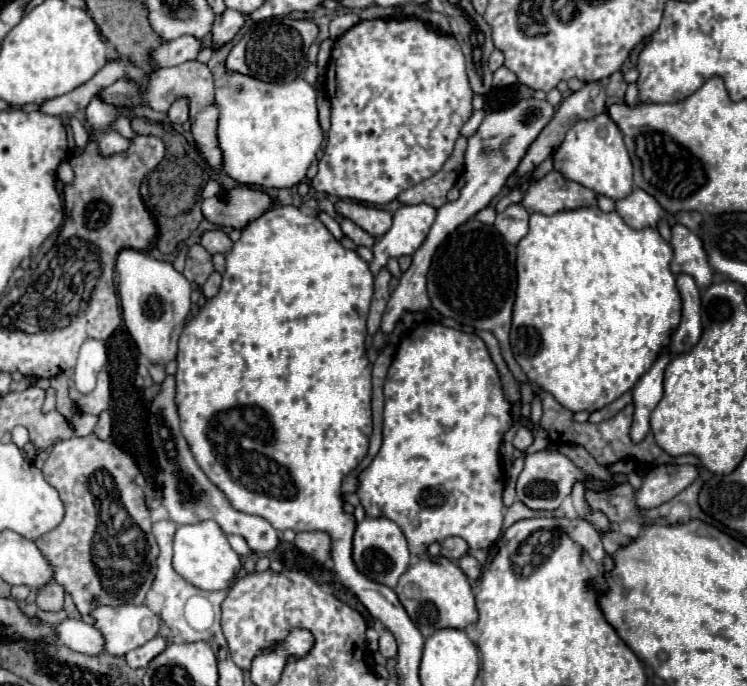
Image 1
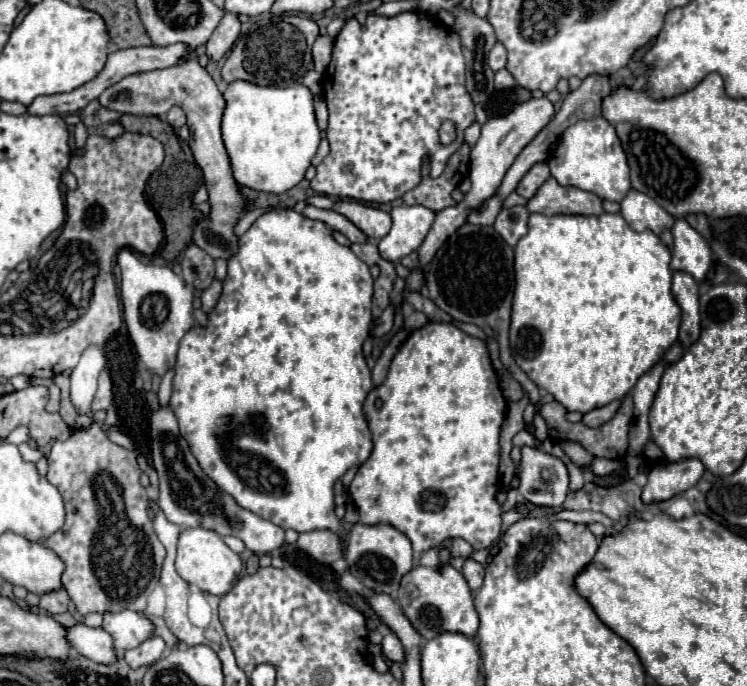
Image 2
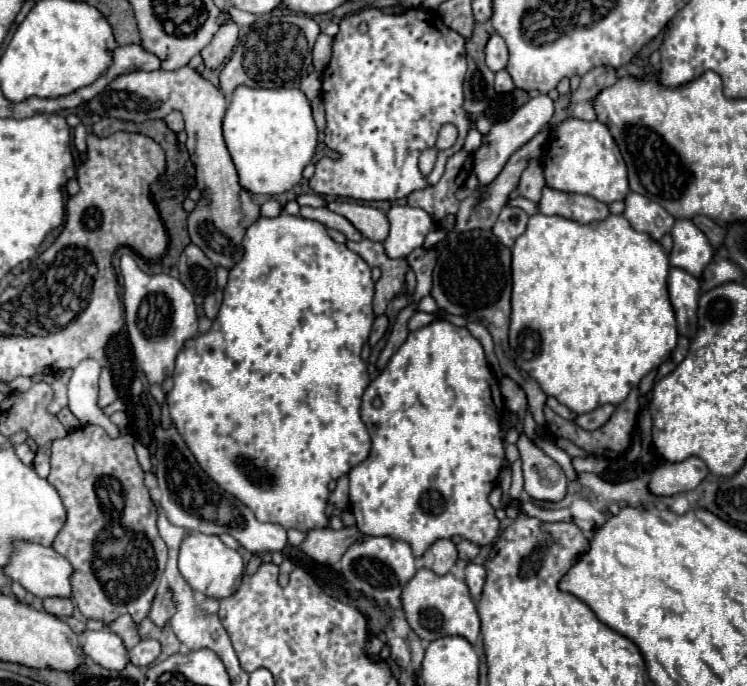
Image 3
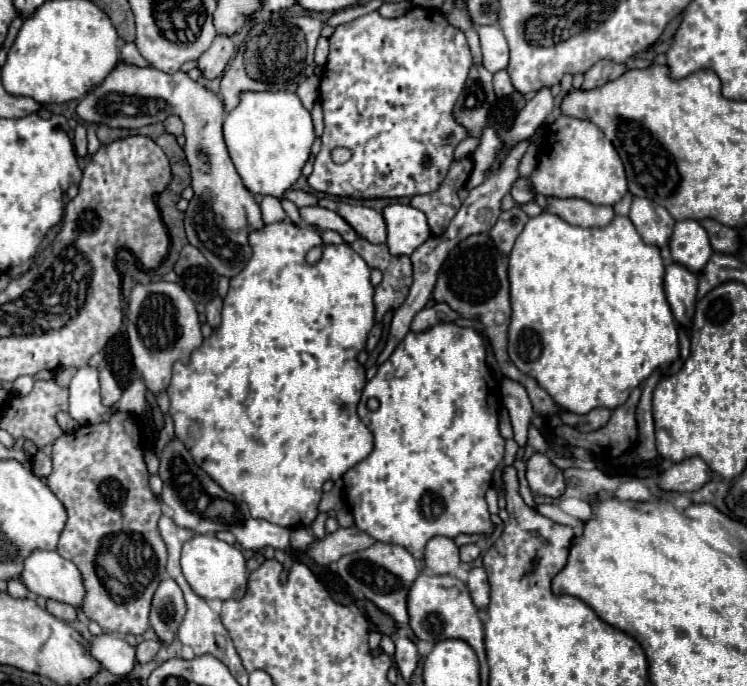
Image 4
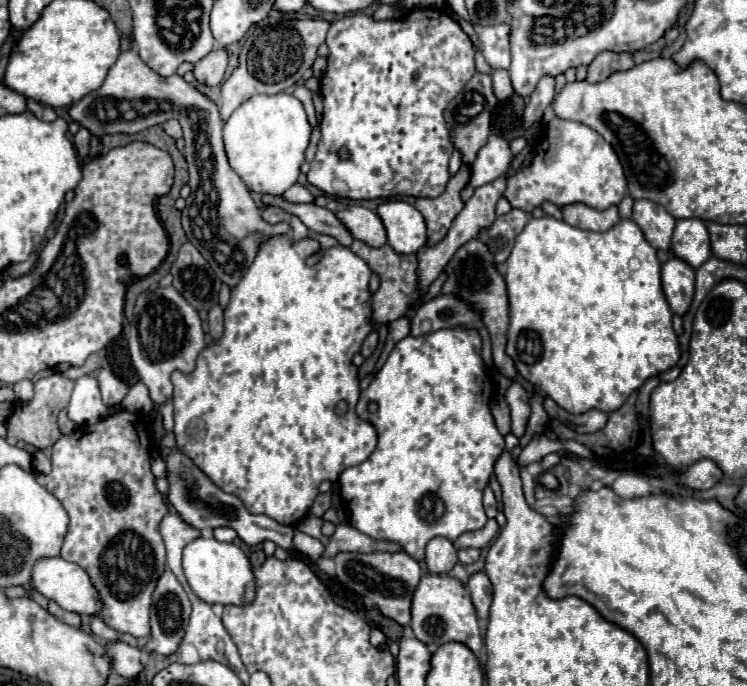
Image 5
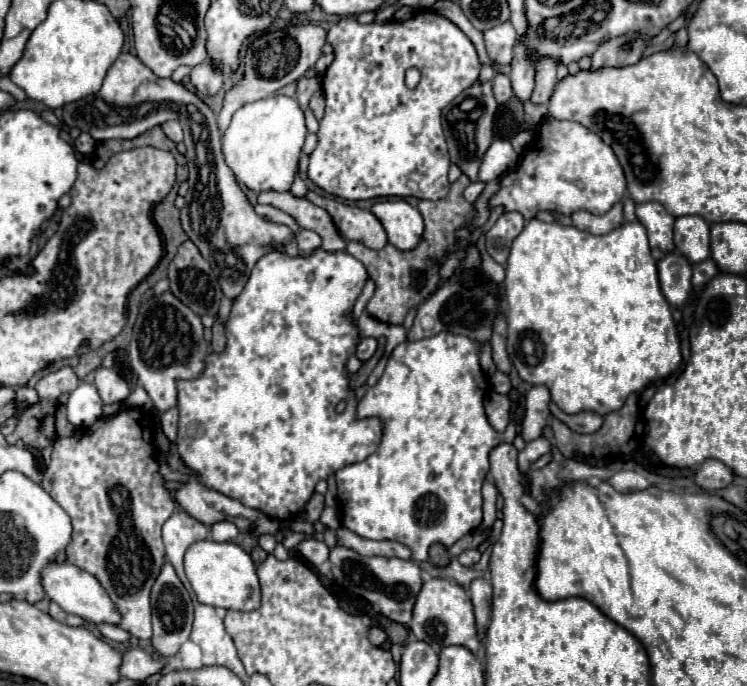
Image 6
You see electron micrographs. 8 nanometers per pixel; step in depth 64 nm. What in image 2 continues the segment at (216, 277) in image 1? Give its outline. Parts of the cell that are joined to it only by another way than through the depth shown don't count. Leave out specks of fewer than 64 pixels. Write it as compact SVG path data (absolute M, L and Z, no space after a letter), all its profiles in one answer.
M214 278L214 282L202 292L202 308L204 308L204 312L210 312L214 308L220 292L222 292L222 282Z

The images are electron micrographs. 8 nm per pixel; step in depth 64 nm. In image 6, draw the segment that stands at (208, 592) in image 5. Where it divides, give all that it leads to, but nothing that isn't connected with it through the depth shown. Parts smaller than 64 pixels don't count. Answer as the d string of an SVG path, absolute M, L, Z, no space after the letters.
M200 540L194 542L184 554L184 570L196 592L196 598L208 606L226 610L252 610L260 606L260 584L250 556L234 542Z

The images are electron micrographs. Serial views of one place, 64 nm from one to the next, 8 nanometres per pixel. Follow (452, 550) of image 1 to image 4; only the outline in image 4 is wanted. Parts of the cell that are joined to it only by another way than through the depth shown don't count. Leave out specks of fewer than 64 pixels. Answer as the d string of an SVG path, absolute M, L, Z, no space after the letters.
M464 544L460 546L460 560L462 562L474 562L480 556L478 544Z

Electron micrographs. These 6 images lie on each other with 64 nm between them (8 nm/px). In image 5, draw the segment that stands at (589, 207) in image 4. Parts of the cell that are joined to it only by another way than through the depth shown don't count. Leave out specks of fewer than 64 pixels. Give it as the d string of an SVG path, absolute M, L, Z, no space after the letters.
M566 204L566 206L560 206L560 212L564 216L564 222L568 222L570 226L576 226L582 230L594 230L594 232L604 232L620 220L616 206L606 210L594 210L586 204Z

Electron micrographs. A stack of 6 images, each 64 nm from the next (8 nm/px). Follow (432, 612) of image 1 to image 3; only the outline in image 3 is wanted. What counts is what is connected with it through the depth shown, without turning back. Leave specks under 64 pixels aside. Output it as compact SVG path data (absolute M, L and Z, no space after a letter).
M420 568L414 578L402 588L400 600L410 628L422 640L432 642L440 636L464 636L468 642L478 644L480 618L476 612L476 604L468 592L466 582L456 578L454 574L448 572L444 576L438 576L428 568Z

